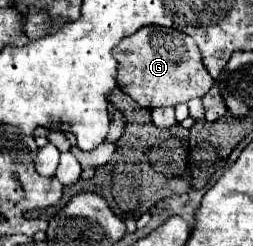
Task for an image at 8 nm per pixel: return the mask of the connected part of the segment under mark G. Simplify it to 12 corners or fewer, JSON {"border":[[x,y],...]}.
{"border":[[162,26],[114,46],[118,86],[142,108],[204,98],[196,42]]}

